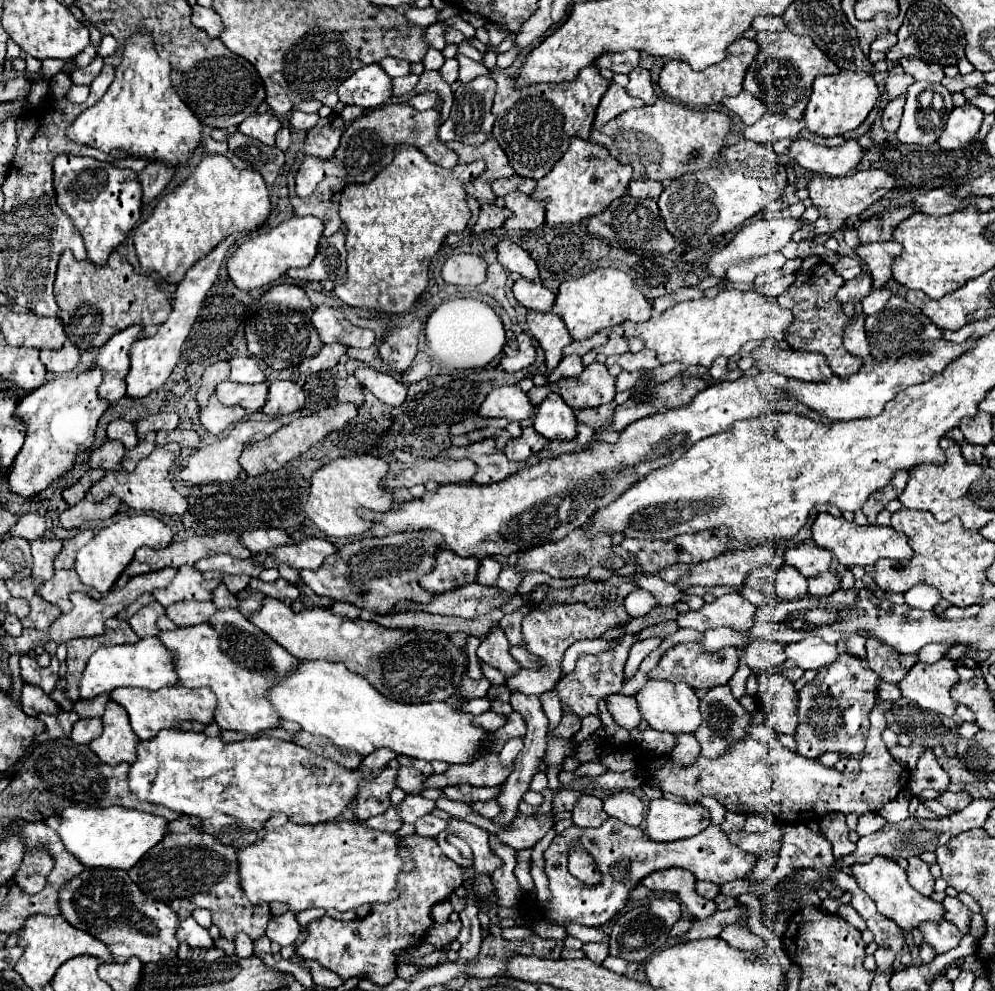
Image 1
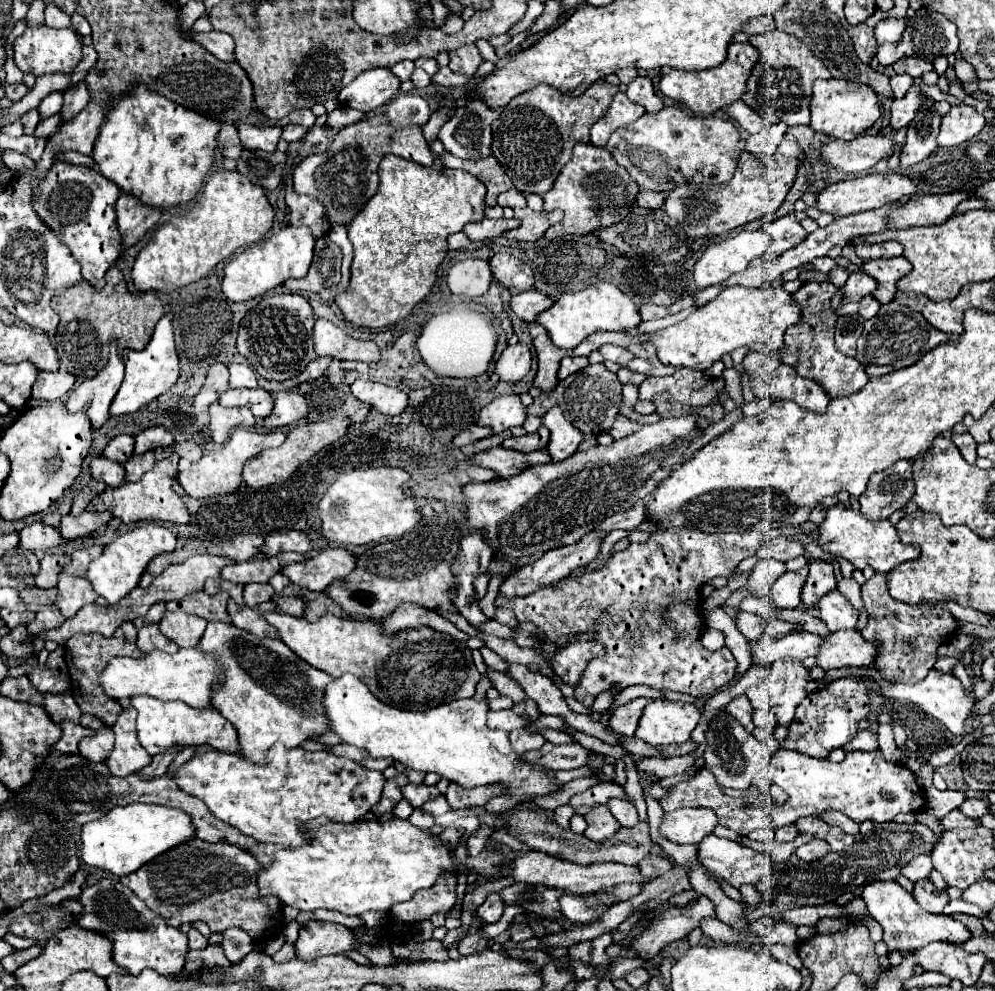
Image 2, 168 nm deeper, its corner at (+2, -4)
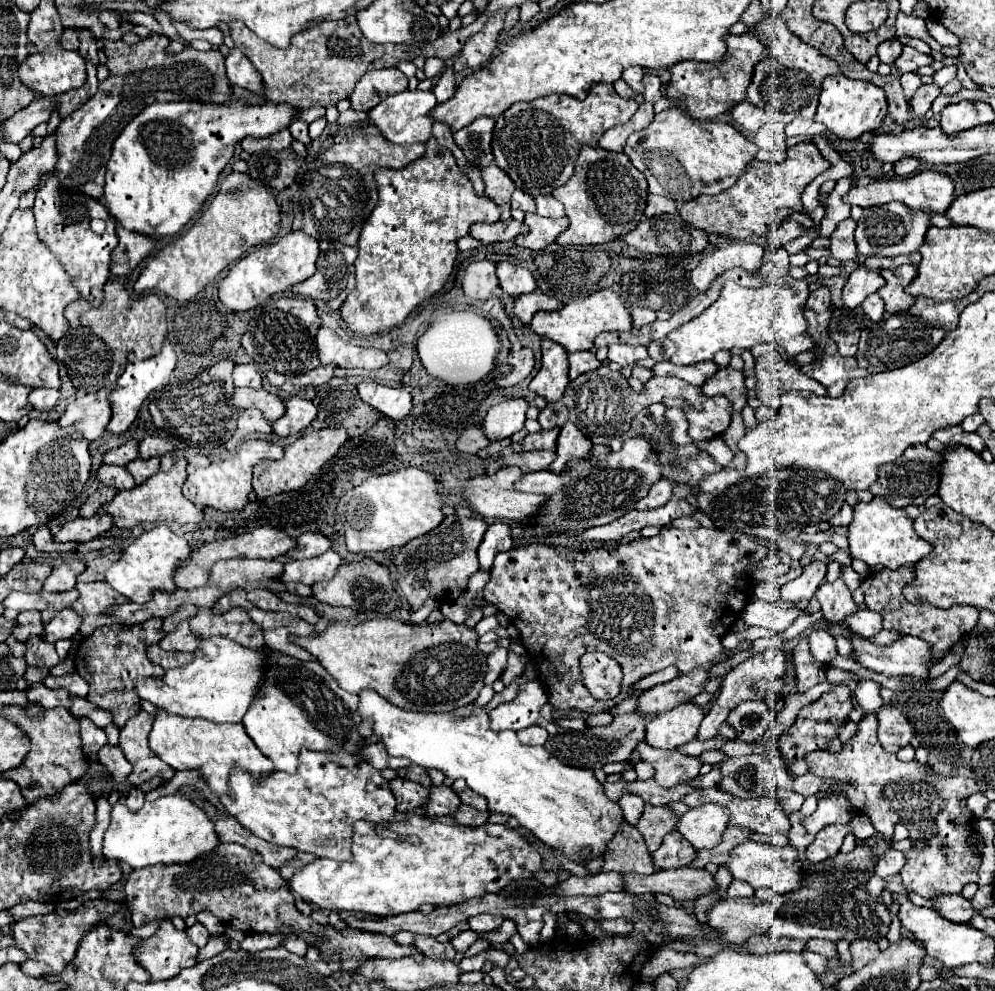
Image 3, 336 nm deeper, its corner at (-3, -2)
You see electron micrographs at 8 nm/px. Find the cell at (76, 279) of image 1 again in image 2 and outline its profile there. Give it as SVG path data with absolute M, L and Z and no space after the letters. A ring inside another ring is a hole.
M117 267L107 271L103 289L97 291L81 279L71 289L65 289L65 293L53 297L53 309L61 317L55 333L55 349L61 361L59 369L73 373L77 379L91 377L105 365L113 339L121 341L121 349L143 349L149 343L157 321L165 315L163 303L155 293L129 293L125 277Z

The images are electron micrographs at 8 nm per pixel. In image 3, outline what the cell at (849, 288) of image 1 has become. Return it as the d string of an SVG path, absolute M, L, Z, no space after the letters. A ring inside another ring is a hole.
M860 265L850 277L848 277L848 283L844 287L844 307L848 309L854 309L858 307L868 295L876 293L880 287L884 287L884 277L876 271L870 271L868 267Z

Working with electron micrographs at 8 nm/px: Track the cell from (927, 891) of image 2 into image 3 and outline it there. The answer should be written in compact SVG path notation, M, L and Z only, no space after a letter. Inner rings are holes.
M940 895L934 899L934 905L936 911L952 923L968 923L974 917L972 903L962 895Z

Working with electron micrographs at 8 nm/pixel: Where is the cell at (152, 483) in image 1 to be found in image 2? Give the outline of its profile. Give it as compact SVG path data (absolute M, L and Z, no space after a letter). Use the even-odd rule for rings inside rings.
M171 453L171 457L165 457L153 465L151 471L147 471L139 481L129 483L125 481L119 487L107 487L101 495L95 497L91 503L95 511L111 511L115 517L119 517L123 523L137 523L137 521L169 521L169 523L189 523L189 511L185 503L177 497L173 491L173 477L177 473L177 461L179 455Z

